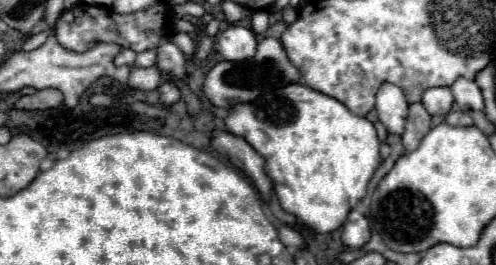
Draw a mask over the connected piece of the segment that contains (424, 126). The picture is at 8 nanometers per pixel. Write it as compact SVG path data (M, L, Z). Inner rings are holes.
M412 104L406 120L406 130L402 134L404 148L408 150L418 148L420 140L426 136L430 126L432 126L432 116L426 112L426 108L422 104Z

